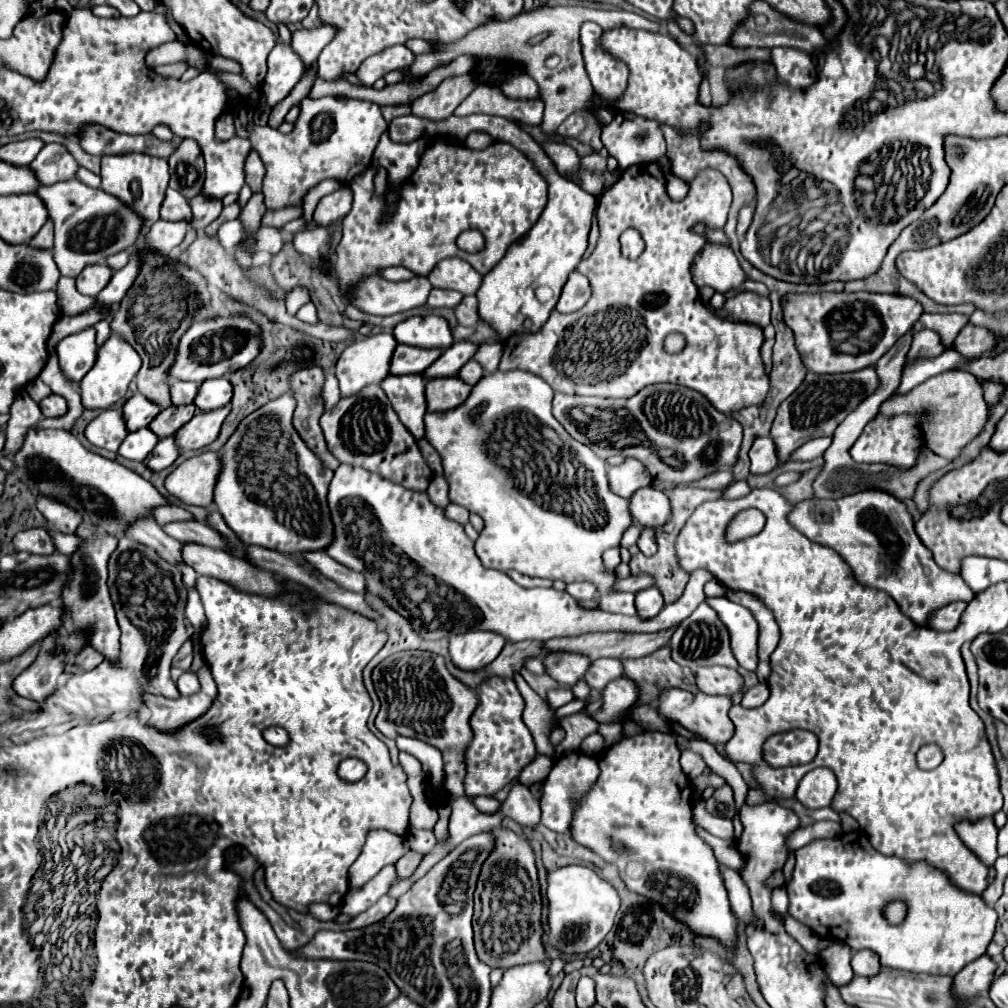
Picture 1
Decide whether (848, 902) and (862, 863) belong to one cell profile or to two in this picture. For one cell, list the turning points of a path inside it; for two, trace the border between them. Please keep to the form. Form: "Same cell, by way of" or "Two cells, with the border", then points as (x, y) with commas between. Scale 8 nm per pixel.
Same cell, by way of (853, 882)

